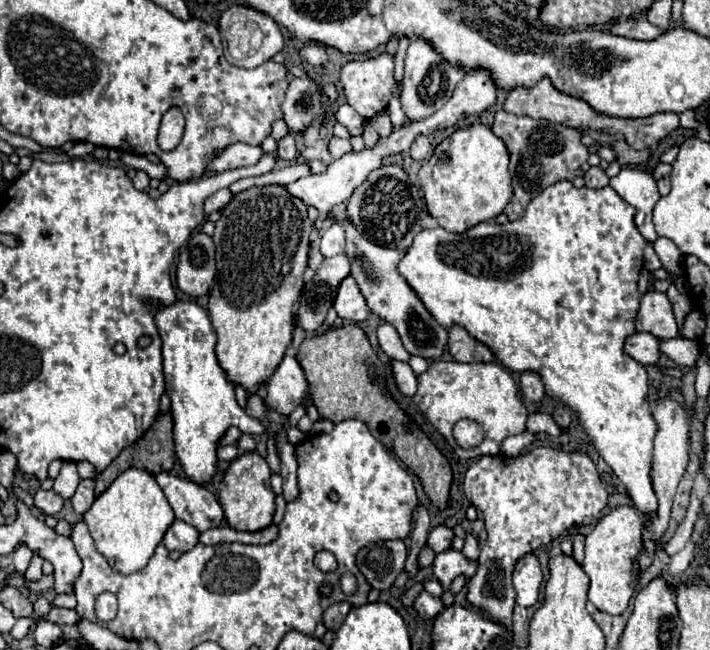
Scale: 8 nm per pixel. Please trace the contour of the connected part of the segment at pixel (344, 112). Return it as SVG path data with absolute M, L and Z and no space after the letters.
M343 104L343 106L337 110L335 118L337 118L339 124L343 124L343 126L351 132L351 136L363 134L363 130L365 130L365 126L367 126L367 120L361 118L349 104Z

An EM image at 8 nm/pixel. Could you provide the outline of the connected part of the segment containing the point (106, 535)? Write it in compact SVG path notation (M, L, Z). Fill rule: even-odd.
M127 468L95 498L91 508L83 514L83 520L91 528L97 550L111 566L121 574L131 574L145 568L157 544L163 540L163 534L173 524L175 514L153 474L141 468Z

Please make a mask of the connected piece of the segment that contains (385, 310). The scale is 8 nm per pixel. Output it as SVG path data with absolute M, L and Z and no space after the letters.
M345 222L343 228L347 232L345 254L351 260L351 276L355 278L361 294L365 296L369 310L375 312L377 316L381 316L385 322L389 322L399 332L401 342L411 356L421 356L429 362L439 360L447 348L449 334L425 310L423 302L417 298L417 294L411 290L411 286L405 282L405 278L399 276L397 264L405 252L393 250L393 248L383 248L383 246L377 246L377 244L365 240L351 222Z

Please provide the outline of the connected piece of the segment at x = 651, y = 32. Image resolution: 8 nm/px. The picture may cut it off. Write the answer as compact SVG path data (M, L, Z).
M629 18L629 20L621 20L619 24L615 24L611 28L613 34L617 36L625 36L625 38L635 38L635 40L655 40L659 38L665 30L649 24L649 20L645 18Z

